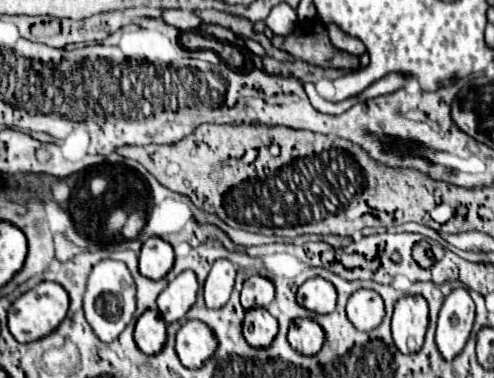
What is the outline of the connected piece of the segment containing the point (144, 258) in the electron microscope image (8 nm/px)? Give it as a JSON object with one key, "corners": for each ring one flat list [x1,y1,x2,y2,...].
{"corners":[[147,239,139,253,139,271,147,279,161,279,173,267,173,247,163,239]]}

